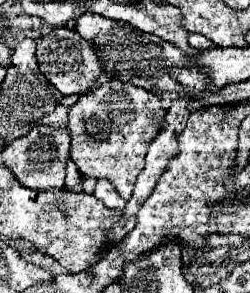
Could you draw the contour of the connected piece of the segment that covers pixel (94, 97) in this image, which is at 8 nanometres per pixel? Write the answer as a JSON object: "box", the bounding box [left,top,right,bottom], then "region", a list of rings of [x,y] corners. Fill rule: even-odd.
{"box":[69,80,165,202],"region":[[[107,80],[87,94],[81,94],[77,104],[69,110],[71,160],[77,164],[83,178],[109,180],[127,202],[131,200],[135,178],[145,166],[147,148],[159,134],[159,124],[151,118],[163,118],[165,114],[159,94],[139,90],[125,82]]]}

